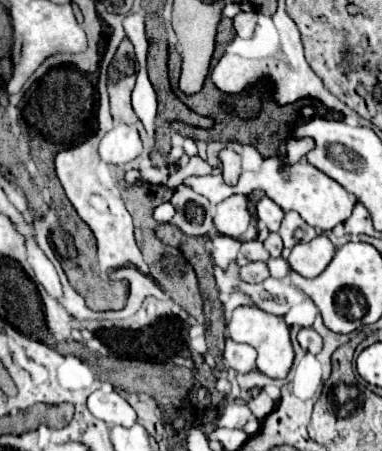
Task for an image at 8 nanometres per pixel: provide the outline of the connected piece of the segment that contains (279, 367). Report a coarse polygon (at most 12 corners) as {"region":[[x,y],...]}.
{"region":[[257,306],[235,308],[227,332],[257,350],[257,368],[285,378],[289,328]]}

